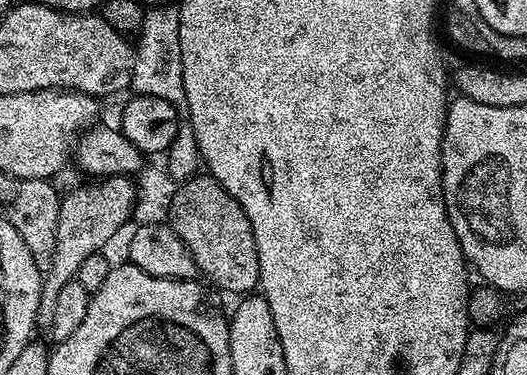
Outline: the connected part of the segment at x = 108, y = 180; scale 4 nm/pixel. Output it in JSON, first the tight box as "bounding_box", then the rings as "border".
{"bounding_box":[36,176,136,330],"border":[[[105,176],[92,182],[89,188],[76,188],[73,192],[64,192],[60,201],[58,214],[58,250],[54,252],[54,266],[43,277],[40,286],[40,301],[36,315],[36,328],[51,330],[54,326],[54,306],[58,299],[58,290],[66,286],[66,282],[77,279],[81,274],[80,267],[95,254],[99,248],[104,248],[116,236],[116,231],[130,220],[136,200],[136,184],[131,176]]]}

